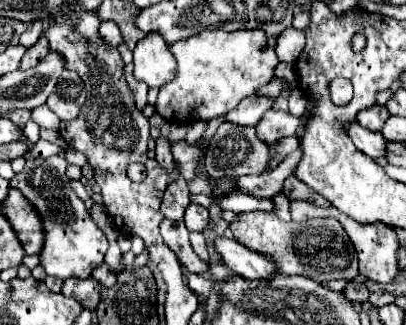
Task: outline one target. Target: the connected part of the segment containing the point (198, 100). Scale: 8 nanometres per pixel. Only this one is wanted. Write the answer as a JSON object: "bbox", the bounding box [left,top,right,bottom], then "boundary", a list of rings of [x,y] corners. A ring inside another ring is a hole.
{"bbox":[155,31,279,123],"boundary":[[[201,31],[169,45],[177,59],[177,77],[159,89],[155,111],[169,123],[213,119],[225,115],[275,77],[279,63],[275,49],[267,49],[263,31]]]}

